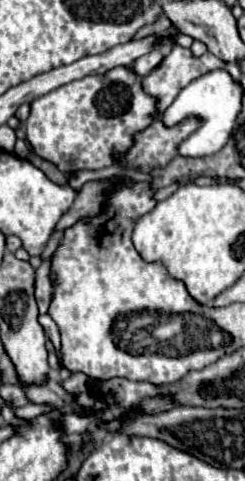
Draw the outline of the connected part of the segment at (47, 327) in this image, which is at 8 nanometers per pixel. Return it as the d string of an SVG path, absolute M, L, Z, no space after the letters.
M46 314L46 316L40 316L40 324L44 326L44 332L46 336L52 340L54 348L56 348L56 354L58 354L58 362L62 366L62 358L60 358L60 332L58 332L58 326L54 324L54 320Z

